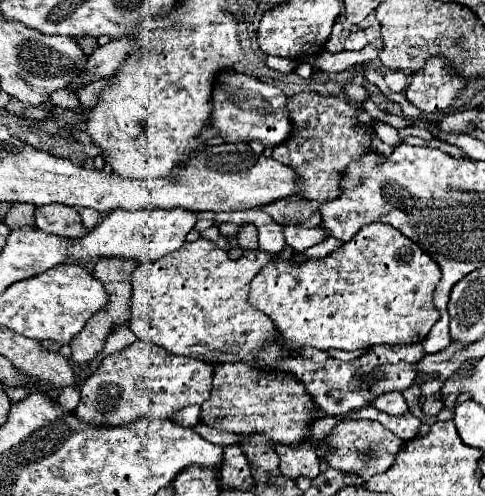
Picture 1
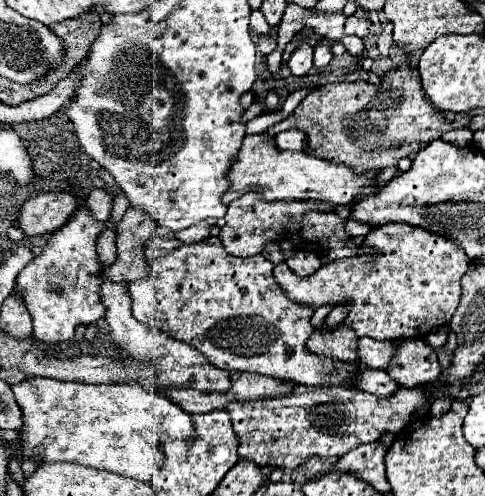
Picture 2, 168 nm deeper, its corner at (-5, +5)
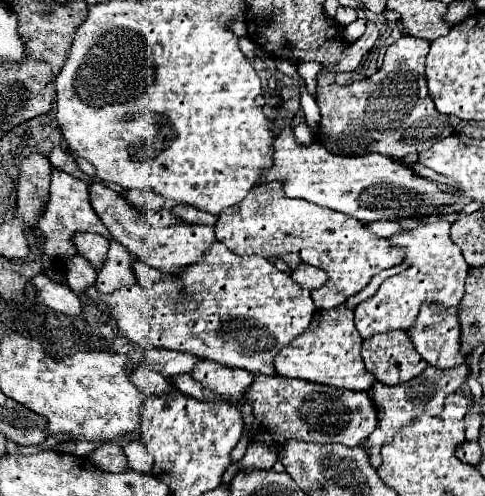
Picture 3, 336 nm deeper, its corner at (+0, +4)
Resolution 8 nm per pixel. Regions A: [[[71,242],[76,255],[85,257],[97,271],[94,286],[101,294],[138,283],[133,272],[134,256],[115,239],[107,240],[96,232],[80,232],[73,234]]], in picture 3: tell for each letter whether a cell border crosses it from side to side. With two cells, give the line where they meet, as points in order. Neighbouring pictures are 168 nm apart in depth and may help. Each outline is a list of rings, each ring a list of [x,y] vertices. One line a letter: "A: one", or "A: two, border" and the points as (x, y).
A: two, border (110, 240), (106, 258), (102, 267), (97, 272)

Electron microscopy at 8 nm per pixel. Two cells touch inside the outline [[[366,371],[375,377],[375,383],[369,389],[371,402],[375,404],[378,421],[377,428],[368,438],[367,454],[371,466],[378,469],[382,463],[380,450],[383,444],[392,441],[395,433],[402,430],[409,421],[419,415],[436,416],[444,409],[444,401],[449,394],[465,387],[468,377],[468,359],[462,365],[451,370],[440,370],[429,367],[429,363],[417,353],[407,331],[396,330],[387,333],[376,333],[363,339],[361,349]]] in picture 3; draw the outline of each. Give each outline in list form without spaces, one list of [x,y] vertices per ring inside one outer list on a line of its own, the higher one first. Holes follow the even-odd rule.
[[[403,330],[376,333],[376,335],[363,339],[361,355],[366,371],[371,373],[376,381],[389,386],[406,383],[421,375],[429,367],[429,363],[423,360],[423,357],[413,347],[407,331]]]
[[[468,359],[464,360],[462,365],[454,367],[451,370],[440,370],[434,368],[426,368],[421,375],[401,383],[400,385],[385,385],[380,381],[376,381],[369,389],[371,402],[375,404],[378,421],[377,428],[373,430],[368,438],[367,454],[371,460],[371,466],[378,469],[382,463],[382,455],[380,450],[383,444],[392,441],[395,433],[402,430],[409,421],[419,417],[419,415],[436,416],[444,409],[444,401],[449,394],[457,392],[457,389],[465,387],[468,377]]]

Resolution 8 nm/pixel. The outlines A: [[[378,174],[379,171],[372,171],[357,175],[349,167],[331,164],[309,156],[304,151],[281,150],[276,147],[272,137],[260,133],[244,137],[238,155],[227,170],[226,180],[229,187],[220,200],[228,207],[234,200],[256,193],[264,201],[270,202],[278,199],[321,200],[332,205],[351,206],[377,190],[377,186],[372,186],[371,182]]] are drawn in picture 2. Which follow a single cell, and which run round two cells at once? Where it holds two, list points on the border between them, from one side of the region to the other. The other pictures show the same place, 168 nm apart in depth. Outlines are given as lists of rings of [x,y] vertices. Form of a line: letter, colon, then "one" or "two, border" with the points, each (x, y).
A: one

